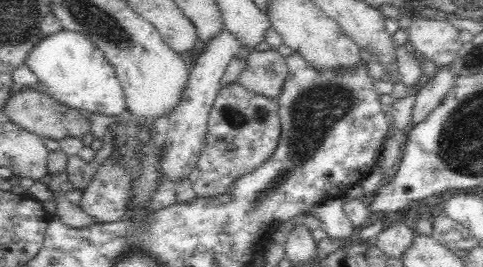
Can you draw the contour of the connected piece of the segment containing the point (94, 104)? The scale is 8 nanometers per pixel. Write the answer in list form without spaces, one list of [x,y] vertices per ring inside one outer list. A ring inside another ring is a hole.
[[[62,29],[40,41],[31,50],[25,65],[34,72],[39,83],[45,86],[45,92],[50,97],[85,113],[111,116],[120,115],[125,110],[124,92],[114,66],[88,36]]]

